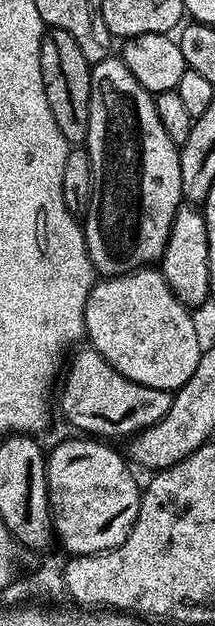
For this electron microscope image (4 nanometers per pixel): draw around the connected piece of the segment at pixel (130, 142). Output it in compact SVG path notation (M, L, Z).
M109 57L100 63L91 64L92 88L90 89L90 117L88 118L88 141L86 150L92 162L92 196L88 211L82 217L84 229L84 240L88 256L92 262L93 272L100 277L115 277L118 275L129 275L132 271L151 268L159 264L160 258L164 256L166 243L170 237L172 222L176 217L176 210L182 206L182 173L180 172L180 153L178 144L170 141L166 129L162 129L162 121L158 121L158 109L153 92L146 90L136 80L134 73L126 69L123 58Z

